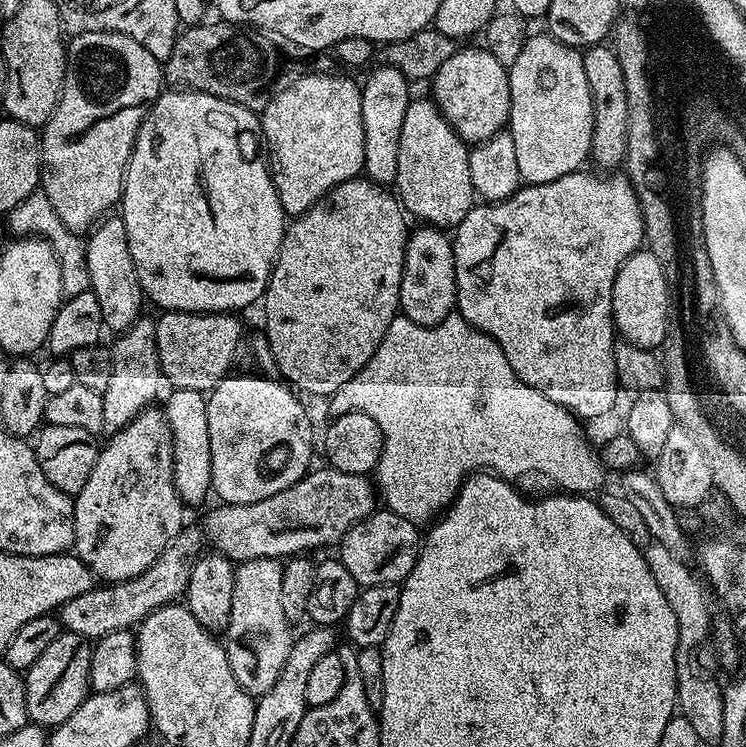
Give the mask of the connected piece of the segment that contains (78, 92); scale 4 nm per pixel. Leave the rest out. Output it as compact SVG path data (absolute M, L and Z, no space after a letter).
M81 32L71 37L66 48L60 100L40 132L40 188L72 233L87 233L94 222L111 213L115 204L117 207L124 191L124 172L132 157L140 123L152 103L160 97L160 80L162 84L161 61L156 60L146 46L134 42L134 38L126 34Z

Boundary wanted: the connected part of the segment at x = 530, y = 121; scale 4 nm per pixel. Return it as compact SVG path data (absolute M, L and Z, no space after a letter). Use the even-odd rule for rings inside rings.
M541 34L541 36L529 35L526 46L522 46L522 54L518 54L518 58L508 69L508 81L510 82L510 110L508 111L506 128L514 140L515 157L518 158L518 174L521 181L525 185L545 184L546 182L554 182L571 172L581 171L589 163L592 154L592 123L594 122L590 82L586 82L586 70L582 66L581 53L577 49L571 48L570 45L558 42L554 37L547 34Z

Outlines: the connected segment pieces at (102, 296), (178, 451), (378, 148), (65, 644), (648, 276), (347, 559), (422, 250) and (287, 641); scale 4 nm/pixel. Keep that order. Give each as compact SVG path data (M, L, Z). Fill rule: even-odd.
M109 215L91 229L85 243L85 254L89 289L98 302L100 323L112 334L124 332L134 321L141 319L140 307L146 304L146 297L138 282L138 270L134 270L134 258L130 258L126 226L119 215Z
M181 388L169 391L169 393L168 401L162 404L162 411L172 435L174 486L185 505L200 504L212 492L206 396L198 390L182 390Z
M379 67L371 69L372 77L363 81L360 89L364 135L363 175L374 184L388 186L395 181L398 170L398 146L402 138L402 118L406 118L406 106L410 99L410 82L396 68Z
M61 631L53 644L38 657L38 662L23 673L26 690L26 710L31 723L39 724L45 730L66 722L78 706L90 695L90 662L92 661L92 644L89 637L78 633Z
M641 250L630 254L614 278L614 290L610 301L610 320L615 331L623 339L653 350L663 344L670 321L668 321L668 288L670 282L662 270L662 262L654 254Z
M376 510L360 520L338 543L338 559L350 570L357 585L400 584L410 574L420 553L422 532L412 521L387 510Z
M420 226L408 238L400 287L400 312L415 324L437 324L456 306L456 267L451 239L441 229Z
M279 559L245 560L236 568L236 585L234 598L230 606L230 618L226 629L226 647L230 670L234 670L234 678L242 690L246 690L253 698L259 698L274 686L278 674L282 674L282 666L286 666L286 658L292 649L294 632L291 632L290 621L282 611L282 570L283 563Z

